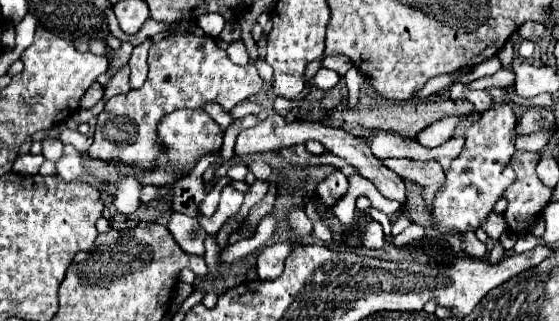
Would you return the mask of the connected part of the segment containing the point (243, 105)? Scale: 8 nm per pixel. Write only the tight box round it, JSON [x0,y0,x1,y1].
[231,100,258,119]

